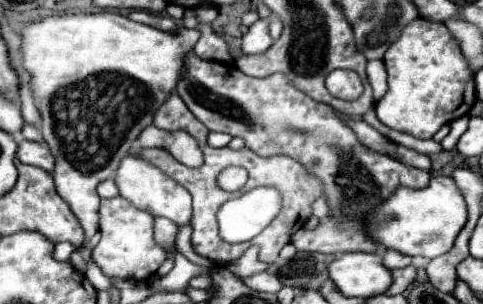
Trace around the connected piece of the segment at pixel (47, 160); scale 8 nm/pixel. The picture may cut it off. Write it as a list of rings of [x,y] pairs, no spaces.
[[[23,140],[19,144],[17,156],[19,156],[19,160],[23,164],[39,166],[39,168],[43,168],[47,172],[53,172],[55,160],[53,160],[53,154],[49,152],[49,146],[45,142],[29,142],[29,140]]]

